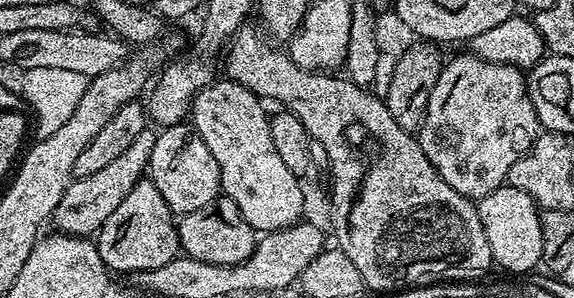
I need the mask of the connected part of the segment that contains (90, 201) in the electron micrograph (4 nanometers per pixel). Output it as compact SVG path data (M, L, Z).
M152 129L138 133L137 139L130 144L130 149L110 161L110 165L104 166L99 173L94 173L91 177L73 179L51 217L51 222L56 223L55 230L65 235L95 236L106 217L110 217L110 213L114 213L114 209L122 205L126 193L130 193L130 189L134 189L136 182L147 172L150 153L154 153L156 136L157 132Z

